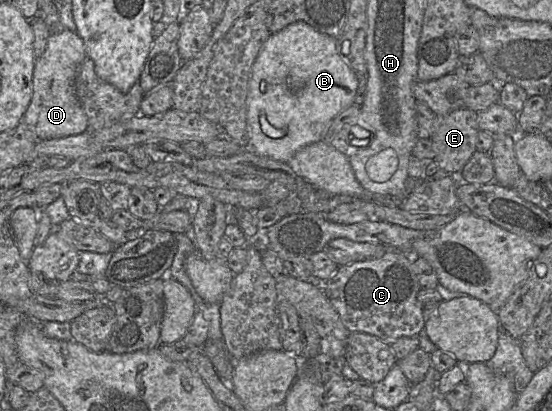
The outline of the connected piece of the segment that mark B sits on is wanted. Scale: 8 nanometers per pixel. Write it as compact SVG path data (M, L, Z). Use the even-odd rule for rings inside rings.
M303 21L294 22L270 34L253 63L248 82L246 120L249 149L260 156L289 162L298 150L323 139L329 123L354 104L357 86L355 72L343 60L343 54L337 52L337 38L318 32ZM291 78L302 80L303 87L299 91L290 90Z

